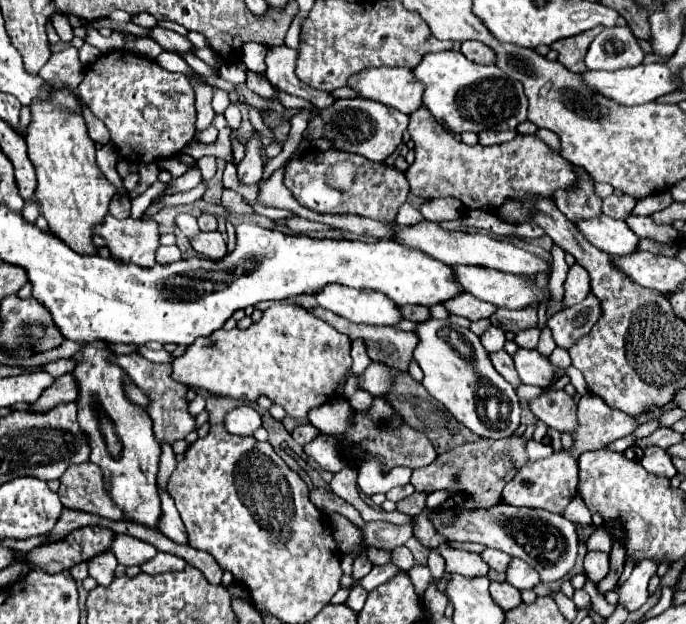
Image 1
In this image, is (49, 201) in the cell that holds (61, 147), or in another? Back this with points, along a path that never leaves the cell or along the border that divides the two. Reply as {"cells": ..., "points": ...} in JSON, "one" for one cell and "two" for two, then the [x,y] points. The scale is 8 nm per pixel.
{"cells":"one","points":[[59,167]]}

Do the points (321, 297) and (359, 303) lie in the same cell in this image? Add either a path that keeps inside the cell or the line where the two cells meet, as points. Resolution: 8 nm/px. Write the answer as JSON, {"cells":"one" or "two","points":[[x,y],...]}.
{"cells":"one","points":[[359,304]]}

